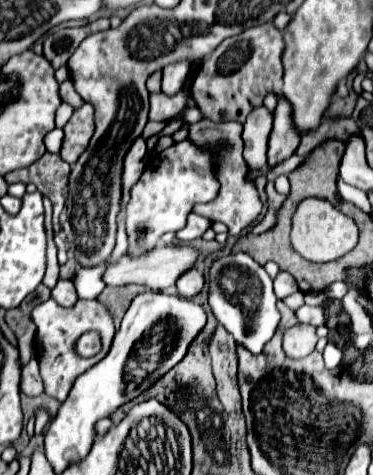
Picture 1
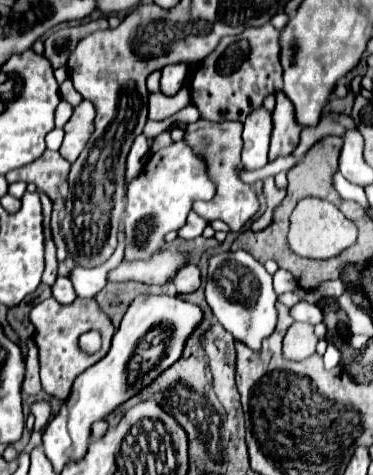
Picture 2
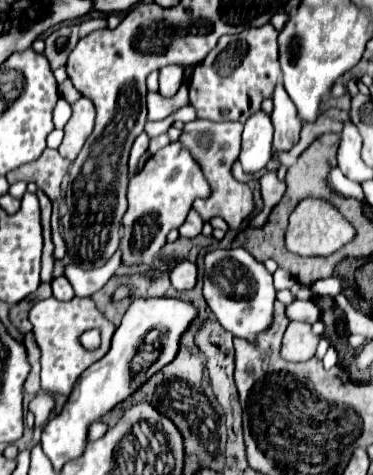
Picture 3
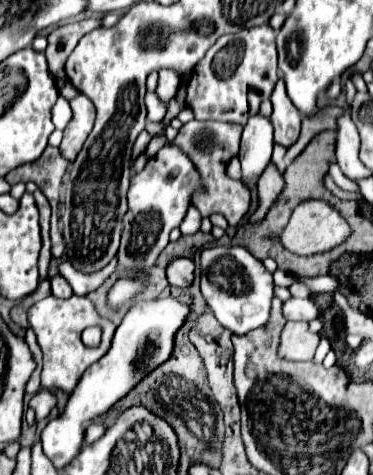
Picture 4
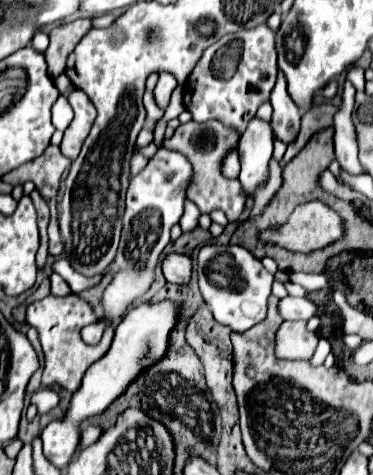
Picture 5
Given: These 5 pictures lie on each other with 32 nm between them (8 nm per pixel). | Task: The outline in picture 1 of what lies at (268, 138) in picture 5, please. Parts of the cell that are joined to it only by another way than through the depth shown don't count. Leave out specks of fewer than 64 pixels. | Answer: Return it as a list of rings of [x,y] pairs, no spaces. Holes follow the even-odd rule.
[[[264,106],[254,108],[246,122],[244,122],[244,162],[250,170],[264,168],[266,150],[268,150],[268,136],[272,130],[272,112]]]

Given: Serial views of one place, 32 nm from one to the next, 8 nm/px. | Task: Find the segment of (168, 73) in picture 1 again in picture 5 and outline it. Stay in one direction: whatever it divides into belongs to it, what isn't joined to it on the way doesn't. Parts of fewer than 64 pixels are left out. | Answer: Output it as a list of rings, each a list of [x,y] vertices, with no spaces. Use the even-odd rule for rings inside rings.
[[[160,74],[160,80],[154,88],[154,100],[156,100],[160,110],[166,110],[166,106],[170,102],[170,94],[174,88],[176,88],[176,78],[172,74]]]

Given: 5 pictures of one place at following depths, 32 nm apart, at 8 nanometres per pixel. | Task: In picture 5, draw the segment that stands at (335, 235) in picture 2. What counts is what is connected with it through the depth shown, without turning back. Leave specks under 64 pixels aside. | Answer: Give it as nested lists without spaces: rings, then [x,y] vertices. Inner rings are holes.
[[[308,202],[308,204],[302,204],[298,206],[290,218],[280,224],[280,226],[272,226],[272,228],[266,228],[262,230],[258,236],[262,242],[272,242],[272,244],[278,244],[286,250],[294,250],[294,252],[312,252],[316,248],[324,248],[326,244],[332,244],[334,240],[338,240],[342,236],[344,228],[342,228],[342,220],[336,212],[332,212],[332,208],[328,208],[326,204],[322,202]]]

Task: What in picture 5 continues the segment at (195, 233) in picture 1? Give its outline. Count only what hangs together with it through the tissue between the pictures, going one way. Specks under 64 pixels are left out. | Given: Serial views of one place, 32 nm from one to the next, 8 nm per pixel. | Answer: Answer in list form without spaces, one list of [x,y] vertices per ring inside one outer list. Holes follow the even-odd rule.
[[[186,200],[184,202],[184,214],[180,218],[180,226],[184,232],[190,232],[198,226],[198,216],[200,216],[200,210],[196,208],[196,204],[192,200]]]

